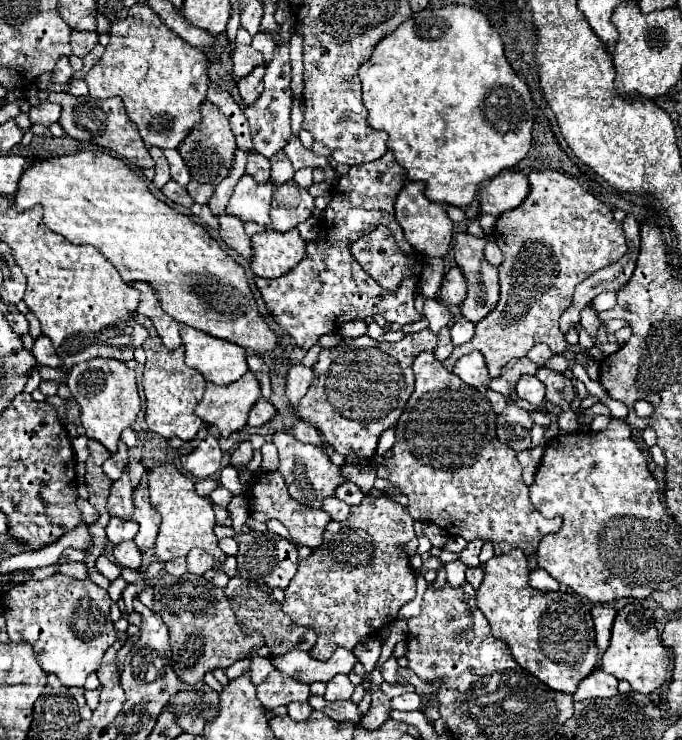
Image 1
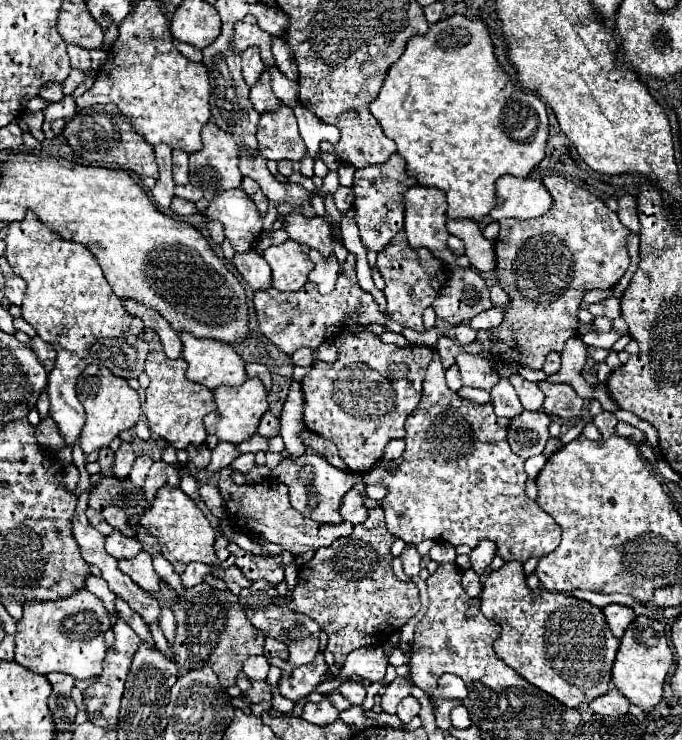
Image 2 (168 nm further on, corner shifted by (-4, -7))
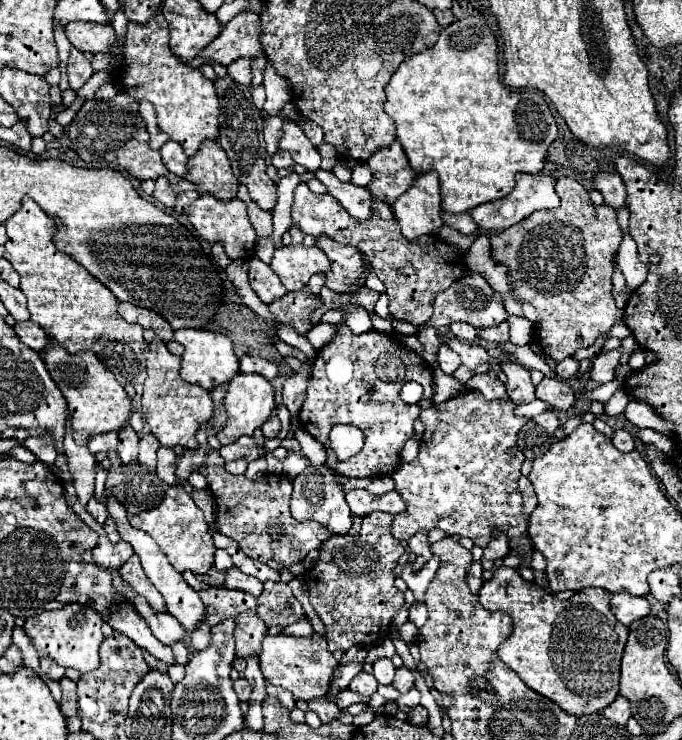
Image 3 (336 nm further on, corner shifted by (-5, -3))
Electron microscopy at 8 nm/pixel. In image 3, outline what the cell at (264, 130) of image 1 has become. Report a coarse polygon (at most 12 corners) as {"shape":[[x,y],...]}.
{"shape":[[297,123],[283,125],[279,149],[309,173],[321,169],[321,157]]}

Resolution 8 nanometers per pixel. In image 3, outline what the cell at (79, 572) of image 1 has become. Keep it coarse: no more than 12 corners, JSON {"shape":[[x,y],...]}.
{"shape":[[113,605],[111,627],[155,659],[173,665],[163,645],[131,605]]}

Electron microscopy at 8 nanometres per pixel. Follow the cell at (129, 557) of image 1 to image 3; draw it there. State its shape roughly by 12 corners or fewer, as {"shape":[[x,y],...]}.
{"shape":[[136,554],[119,569],[147,603],[165,613],[165,603],[155,585],[143,573]]}

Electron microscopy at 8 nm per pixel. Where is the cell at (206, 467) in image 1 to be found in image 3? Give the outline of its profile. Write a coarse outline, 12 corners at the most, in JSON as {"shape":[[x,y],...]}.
{"shape":[[253,437],[237,439],[219,449],[225,461],[261,457],[261,449]]}

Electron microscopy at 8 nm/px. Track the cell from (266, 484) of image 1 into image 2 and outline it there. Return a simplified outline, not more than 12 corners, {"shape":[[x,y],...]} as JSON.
{"shape":[[274,477],[220,495],[232,527],[292,555],[328,547],[352,523],[316,523],[290,507]]}

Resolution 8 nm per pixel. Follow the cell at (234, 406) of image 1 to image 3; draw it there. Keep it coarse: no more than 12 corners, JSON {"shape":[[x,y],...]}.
{"shape":[[235,375],[225,397],[221,445],[253,435],[275,409],[261,375]]}

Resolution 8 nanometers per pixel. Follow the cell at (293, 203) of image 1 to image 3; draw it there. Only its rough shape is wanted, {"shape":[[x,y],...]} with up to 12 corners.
{"shape":[[329,237],[315,243],[331,261],[325,287],[349,293],[369,269],[355,247]]}

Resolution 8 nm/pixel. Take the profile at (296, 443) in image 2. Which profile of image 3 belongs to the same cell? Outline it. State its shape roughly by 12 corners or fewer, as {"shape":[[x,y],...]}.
{"shape":[[291,453],[283,461],[283,473],[289,479],[301,475],[309,461]]}

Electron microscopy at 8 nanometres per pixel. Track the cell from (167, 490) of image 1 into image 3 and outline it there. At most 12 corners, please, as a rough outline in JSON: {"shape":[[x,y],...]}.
{"shape":[[179,485],[129,517],[179,573],[211,569],[203,511]]}

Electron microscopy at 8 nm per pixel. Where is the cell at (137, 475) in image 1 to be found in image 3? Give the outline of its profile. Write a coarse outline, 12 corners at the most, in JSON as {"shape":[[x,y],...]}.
{"shape":[[145,433],[139,443],[139,463],[155,467],[159,441]]}

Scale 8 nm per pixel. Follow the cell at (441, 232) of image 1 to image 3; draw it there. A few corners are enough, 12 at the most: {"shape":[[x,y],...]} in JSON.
{"shape":[[435,171],[391,205],[403,237],[439,233]]}

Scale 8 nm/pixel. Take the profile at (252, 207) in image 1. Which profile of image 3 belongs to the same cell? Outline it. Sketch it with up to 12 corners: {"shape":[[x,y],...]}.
{"shape":[[201,195],[187,211],[209,245],[253,257],[257,235],[241,199]]}

